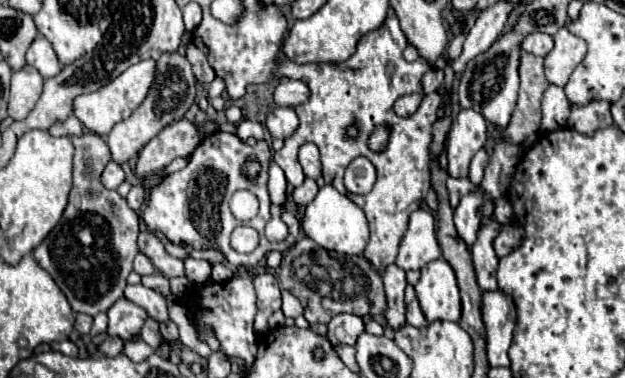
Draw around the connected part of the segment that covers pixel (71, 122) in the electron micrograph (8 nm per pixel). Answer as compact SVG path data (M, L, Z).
M70 116L64 122L50 126L48 132L52 136L78 136L78 134L82 134L82 122L76 116Z

